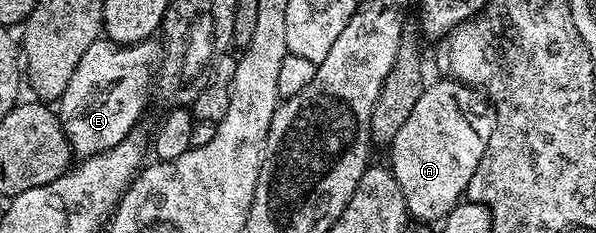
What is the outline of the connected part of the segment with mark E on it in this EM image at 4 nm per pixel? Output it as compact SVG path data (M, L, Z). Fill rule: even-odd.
M100 39L96 43L92 43L92 47L88 47L88 51L84 51L84 55L80 55L80 63L76 63L76 71L72 71L72 79L68 79L68 87L64 87L64 95L58 98L56 102L56 112L60 123L66 132L66 138L70 144L73 156L78 159L85 159L103 153L105 149L116 147L116 143L120 143L132 130L139 124L138 121L142 117L142 112L146 109L150 97L152 101L152 86L154 85L154 74L158 68L158 64L162 62L162 42L158 39L148 41L137 41L131 45L118 45L115 41L109 39Z

